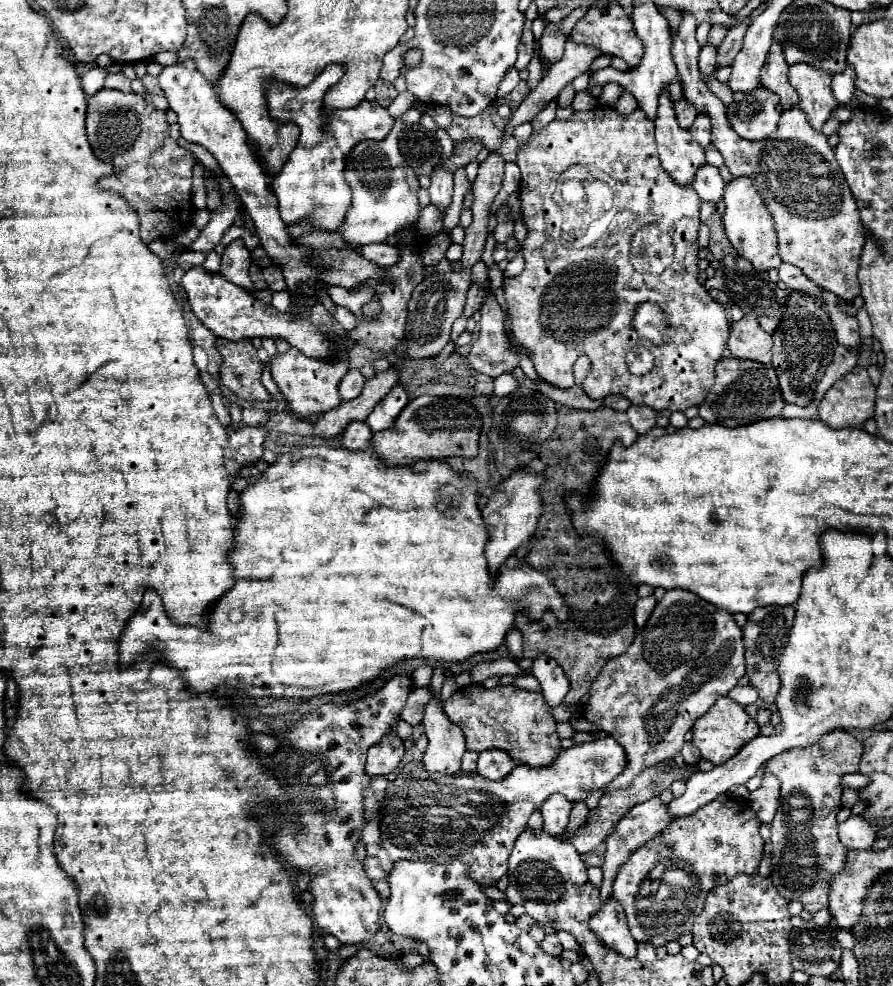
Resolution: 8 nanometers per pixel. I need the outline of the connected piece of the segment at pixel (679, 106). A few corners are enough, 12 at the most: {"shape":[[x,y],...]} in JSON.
{"shape":[[674,103],[674,113],[682,129],[688,129],[696,119],[696,111],[684,103]]}

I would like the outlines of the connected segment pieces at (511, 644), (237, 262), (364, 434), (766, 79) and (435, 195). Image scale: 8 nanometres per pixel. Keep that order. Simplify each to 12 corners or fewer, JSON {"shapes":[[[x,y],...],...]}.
{"shapes":[[[511,629],[505,645],[517,657],[523,657],[522,635]],[[244,243],[222,253],[220,273],[238,287],[254,289]],[[352,423],[342,445],[352,451],[370,449],[372,431],[366,423]],[[772,43],[760,71],[762,85],[774,91],[784,109],[798,103],[788,83],[788,63],[780,43]],[[446,167],[430,173],[432,205],[444,215],[452,203],[452,173]]]}

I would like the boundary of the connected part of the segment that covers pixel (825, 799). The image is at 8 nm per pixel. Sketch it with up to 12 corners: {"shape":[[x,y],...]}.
{"shape":[[850,731],[788,749],[780,779],[772,883],[804,909],[828,907],[842,775],[864,745]]}

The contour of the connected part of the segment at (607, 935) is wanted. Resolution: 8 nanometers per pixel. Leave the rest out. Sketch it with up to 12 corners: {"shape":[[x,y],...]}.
{"shape":[[608,899],[588,925],[604,947],[636,957],[624,911]]}

